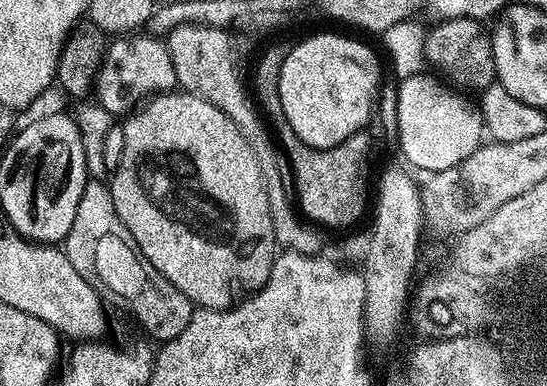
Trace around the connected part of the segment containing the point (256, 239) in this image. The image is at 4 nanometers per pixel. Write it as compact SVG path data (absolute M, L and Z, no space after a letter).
M165 92L155 95L147 104L141 105L127 119L124 126L124 147L120 150L120 167L113 169L110 174L110 189L114 200L114 212L118 212L118 220L126 224L126 232L134 236L142 256L192 301L193 307L205 310L227 310L233 304L239 303L245 296L263 290L276 262L278 243L274 236L274 224L270 216L270 200L266 196L264 177L260 171L260 157L256 149L248 143L248 137L238 129L234 120L230 120L214 104L205 98L199 98L191 92Z

